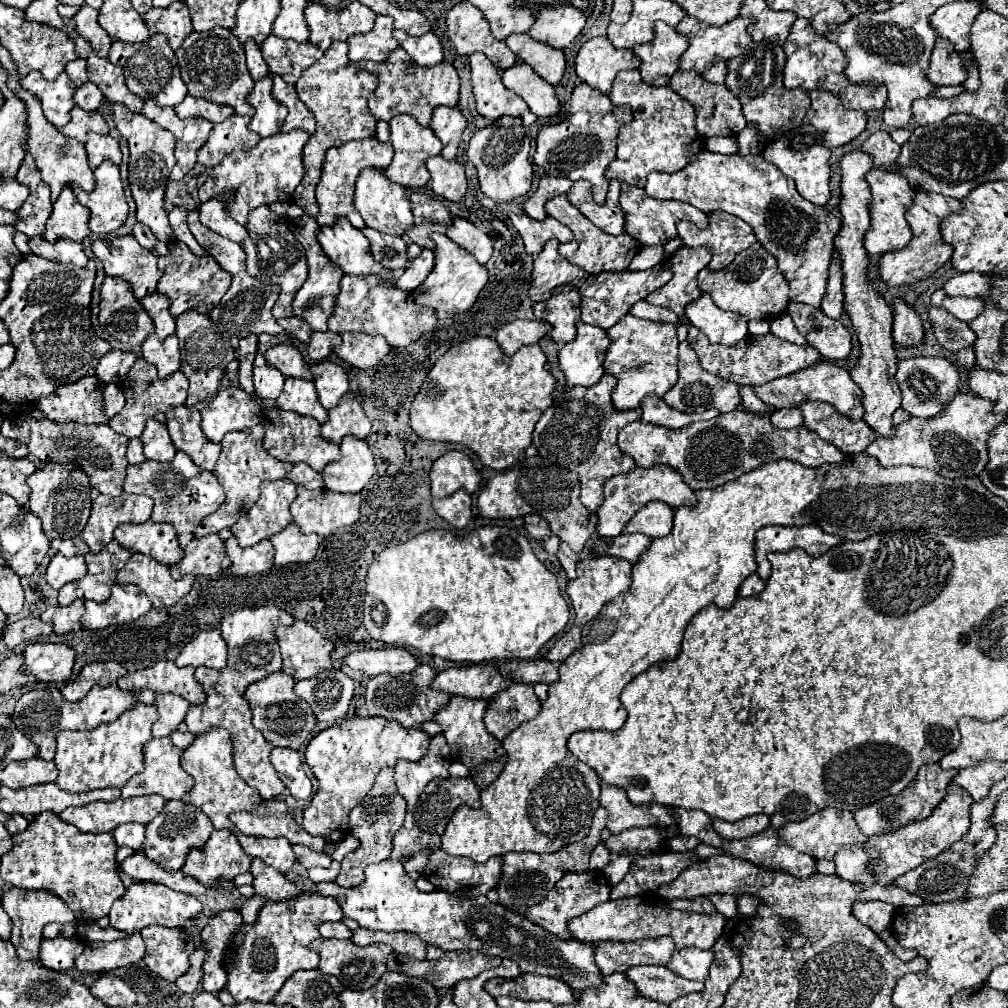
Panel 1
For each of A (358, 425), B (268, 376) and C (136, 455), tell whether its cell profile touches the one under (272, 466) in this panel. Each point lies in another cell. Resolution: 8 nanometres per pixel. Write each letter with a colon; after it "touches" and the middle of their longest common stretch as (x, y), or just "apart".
A: apart
B: apart
C: apart

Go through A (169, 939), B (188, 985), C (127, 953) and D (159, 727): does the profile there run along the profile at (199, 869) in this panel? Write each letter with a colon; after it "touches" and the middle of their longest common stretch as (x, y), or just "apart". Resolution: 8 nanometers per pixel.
A: apart
B: apart
C: apart
D: apart

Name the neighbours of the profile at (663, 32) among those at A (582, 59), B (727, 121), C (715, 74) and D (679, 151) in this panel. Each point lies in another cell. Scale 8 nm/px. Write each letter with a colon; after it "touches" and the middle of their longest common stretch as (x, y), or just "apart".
A: touches (637, 57)
B: touches (671, 76)
C: apart
D: touches (648, 83)

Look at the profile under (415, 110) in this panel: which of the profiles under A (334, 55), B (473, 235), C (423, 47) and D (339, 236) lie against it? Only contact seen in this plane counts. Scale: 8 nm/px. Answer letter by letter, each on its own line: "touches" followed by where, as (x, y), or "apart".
A: touches (372, 91)
B: apart
C: touches (414, 61)
D: apart

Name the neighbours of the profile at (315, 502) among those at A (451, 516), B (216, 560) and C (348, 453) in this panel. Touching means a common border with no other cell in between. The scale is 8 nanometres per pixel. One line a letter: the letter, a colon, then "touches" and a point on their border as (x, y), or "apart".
A: apart
B: apart
C: touches (330, 489)

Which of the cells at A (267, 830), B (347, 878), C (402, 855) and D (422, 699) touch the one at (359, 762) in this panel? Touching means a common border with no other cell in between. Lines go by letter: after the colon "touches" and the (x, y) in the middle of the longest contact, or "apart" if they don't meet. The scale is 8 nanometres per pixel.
A: touches (313, 835)
B: touches (365, 795)
C: apart
D: touches (394, 719)

